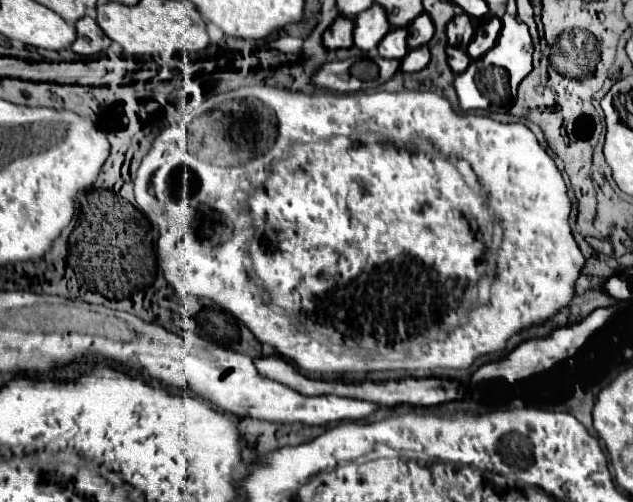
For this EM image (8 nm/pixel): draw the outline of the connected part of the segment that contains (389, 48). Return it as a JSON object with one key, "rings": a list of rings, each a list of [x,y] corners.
{"rings":[[[394,28],[390,30],[384,40],[378,44],[378,54],[388,60],[402,60],[408,54],[406,44],[406,28]]]}

